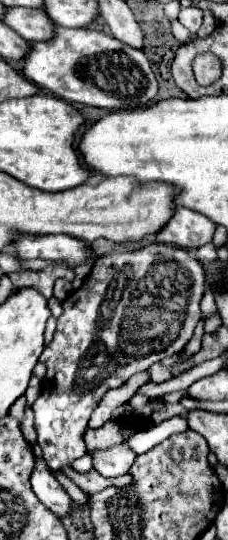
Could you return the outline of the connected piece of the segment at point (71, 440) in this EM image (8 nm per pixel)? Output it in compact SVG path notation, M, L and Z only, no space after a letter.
M151 244L147 248L127 252L127 254L107 254L97 260L91 274L85 278L83 286L63 300L63 314L57 318L57 330L49 346L41 354L41 362L47 366L43 378L43 392L33 404L37 442L43 448L43 458L49 468L63 468L75 458L87 454L83 434L91 412L101 402L103 394L111 388L123 386L133 374L147 370L151 364L163 360L165 356L179 354L197 322L201 320L199 302L205 292L205 270L189 256L187 250Z

